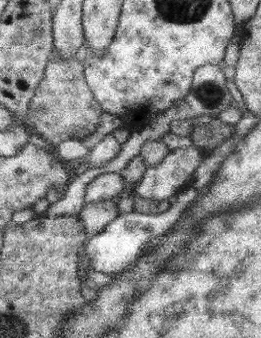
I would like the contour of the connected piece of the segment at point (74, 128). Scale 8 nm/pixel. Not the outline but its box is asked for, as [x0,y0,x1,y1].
[24,55,103,147]

